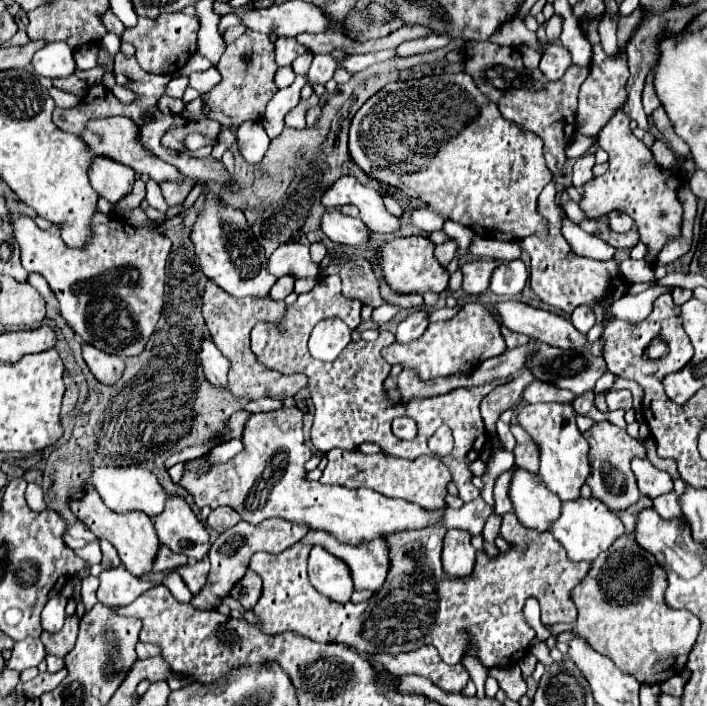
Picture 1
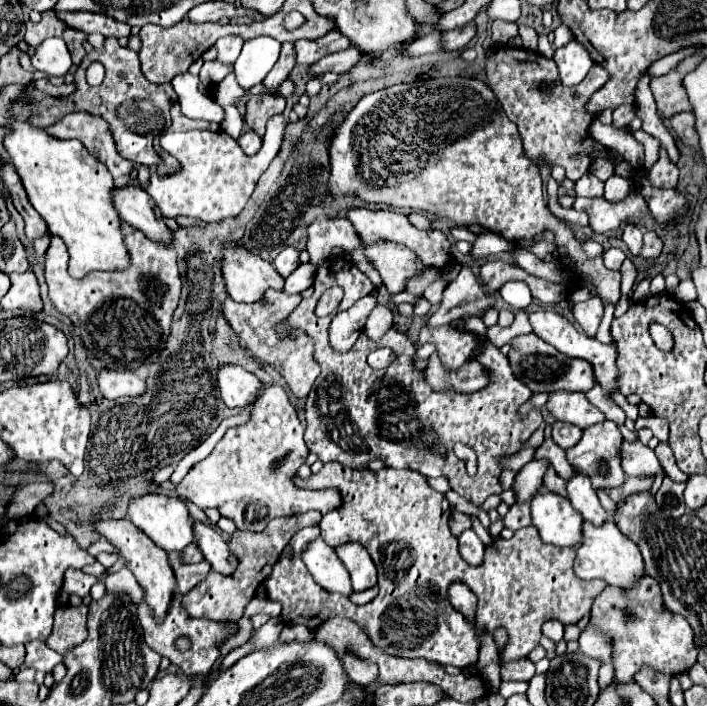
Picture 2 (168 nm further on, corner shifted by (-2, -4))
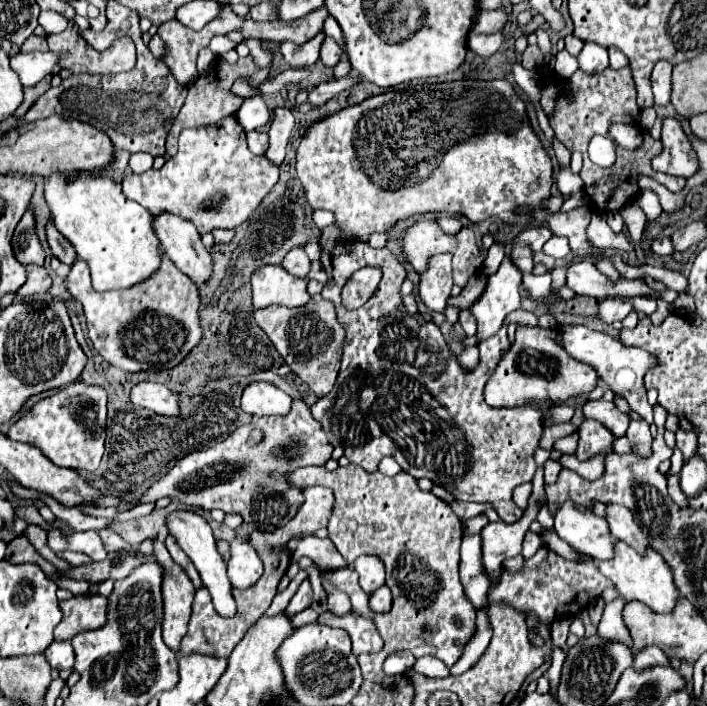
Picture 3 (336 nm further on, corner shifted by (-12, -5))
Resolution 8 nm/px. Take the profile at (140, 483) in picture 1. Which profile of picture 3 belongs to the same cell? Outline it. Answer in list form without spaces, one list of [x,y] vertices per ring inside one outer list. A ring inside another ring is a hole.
[[[176,510],[176,512],[166,516],[166,528],[168,528],[168,534],[178,542],[178,546],[188,554],[192,564],[196,564],[196,570],[200,572],[200,578],[202,578],[204,586],[210,590],[216,612],[220,616],[226,616],[226,618],[234,616],[236,614],[236,602],[230,594],[232,584],[226,576],[226,562],[216,552],[216,540],[212,536],[212,528],[206,522],[206,518],[202,518],[202,514],[198,514],[194,510]]]

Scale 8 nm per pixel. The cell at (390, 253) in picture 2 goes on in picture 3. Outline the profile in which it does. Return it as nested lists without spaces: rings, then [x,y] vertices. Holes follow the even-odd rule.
[[[436,254],[430,258],[424,272],[420,272],[418,298],[436,312],[444,312],[446,298],[450,296],[452,288],[452,268],[450,268],[450,254]]]

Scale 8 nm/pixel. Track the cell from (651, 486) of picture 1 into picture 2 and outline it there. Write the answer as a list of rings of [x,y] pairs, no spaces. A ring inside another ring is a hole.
[[[640,439],[636,441],[622,441],[622,469],[626,475],[656,475],[658,471],[662,471],[656,453],[640,443]]]

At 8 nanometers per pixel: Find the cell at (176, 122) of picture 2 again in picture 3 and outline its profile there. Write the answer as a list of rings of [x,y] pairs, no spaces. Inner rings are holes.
[[[240,58],[236,64],[228,66],[228,64],[214,64],[210,74],[206,78],[198,78],[198,82],[194,82],[192,86],[188,86],[188,96],[184,100],[184,106],[180,110],[180,114],[176,116],[170,132],[168,132],[168,140],[166,140],[166,154],[174,156],[176,154],[176,142],[172,140],[172,136],[178,136],[182,130],[186,128],[196,128],[196,126],[210,126],[216,124],[220,120],[224,120],[226,116],[232,116],[244,102],[244,98],[232,94],[232,82],[236,82],[236,78],[250,78],[252,86],[257,87],[269,77],[267,70],[260,70],[254,66],[252,58]]]

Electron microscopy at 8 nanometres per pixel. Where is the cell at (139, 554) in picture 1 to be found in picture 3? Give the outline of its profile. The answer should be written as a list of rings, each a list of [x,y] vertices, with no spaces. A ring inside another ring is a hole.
[[[154,538],[154,558],[164,566],[164,618],[162,618],[162,638],[168,648],[178,652],[180,640],[186,634],[190,620],[190,606],[194,598],[194,586],[184,570],[170,558],[164,542]]]

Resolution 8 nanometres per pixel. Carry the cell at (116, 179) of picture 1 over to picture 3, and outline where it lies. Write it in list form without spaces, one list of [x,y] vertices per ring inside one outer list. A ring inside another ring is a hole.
[[[158,214],[152,224],[162,244],[162,252],[200,288],[212,274],[212,258],[202,244],[198,230],[192,222],[174,214]]]

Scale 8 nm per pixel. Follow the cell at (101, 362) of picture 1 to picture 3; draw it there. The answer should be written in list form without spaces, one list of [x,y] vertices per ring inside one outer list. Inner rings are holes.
[[[138,382],[132,386],[130,402],[164,416],[178,416],[178,400],[170,388],[158,382]]]

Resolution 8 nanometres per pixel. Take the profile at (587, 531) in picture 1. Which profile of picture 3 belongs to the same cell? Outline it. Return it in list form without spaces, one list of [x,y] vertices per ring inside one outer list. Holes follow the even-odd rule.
[[[616,540],[614,558],[600,560],[598,570],[600,570],[600,574],[604,574],[606,578],[610,578],[614,582],[614,586],[622,598],[640,600],[646,606],[650,606],[654,612],[668,614],[674,608],[676,598],[680,596],[674,586],[674,580],[672,580],[672,570],[668,568],[664,558],[656,550],[646,550],[646,554],[638,554],[636,550],[628,548],[626,542]]]

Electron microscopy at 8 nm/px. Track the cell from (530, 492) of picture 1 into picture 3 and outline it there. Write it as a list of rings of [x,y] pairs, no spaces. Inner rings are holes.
[[[564,502],[554,516],[554,530],[580,554],[592,556],[594,560],[612,558],[616,538],[610,534],[606,520],[586,506]]]

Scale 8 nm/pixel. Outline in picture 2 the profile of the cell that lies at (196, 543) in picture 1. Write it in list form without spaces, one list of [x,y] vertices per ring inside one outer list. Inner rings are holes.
[[[194,523],[194,535],[198,547],[204,553],[204,559],[212,565],[212,569],[220,575],[232,575],[238,567],[238,557],[230,551],[228,543],[222,539],[220,533],[210,529],[204,523]]]

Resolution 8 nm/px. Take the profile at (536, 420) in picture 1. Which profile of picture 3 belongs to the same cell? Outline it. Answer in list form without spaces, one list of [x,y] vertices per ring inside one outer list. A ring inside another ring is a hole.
[[[606,504],[606,522],[608,522],[614,538],[628,542],[640,554],[644,554],[644,548],[648,546],[648,536],[642,534],[642,528],[634,522],[634,516],[628,508],[616,506],[616,504]]]

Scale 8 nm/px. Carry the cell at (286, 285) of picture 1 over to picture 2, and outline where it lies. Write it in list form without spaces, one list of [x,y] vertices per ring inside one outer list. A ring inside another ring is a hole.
[[[302,263],[288,279],[284,285],[286,293],[302,293],[304,289],[308,289],[314,281],[314,271],[316,267],[312,263]]]

